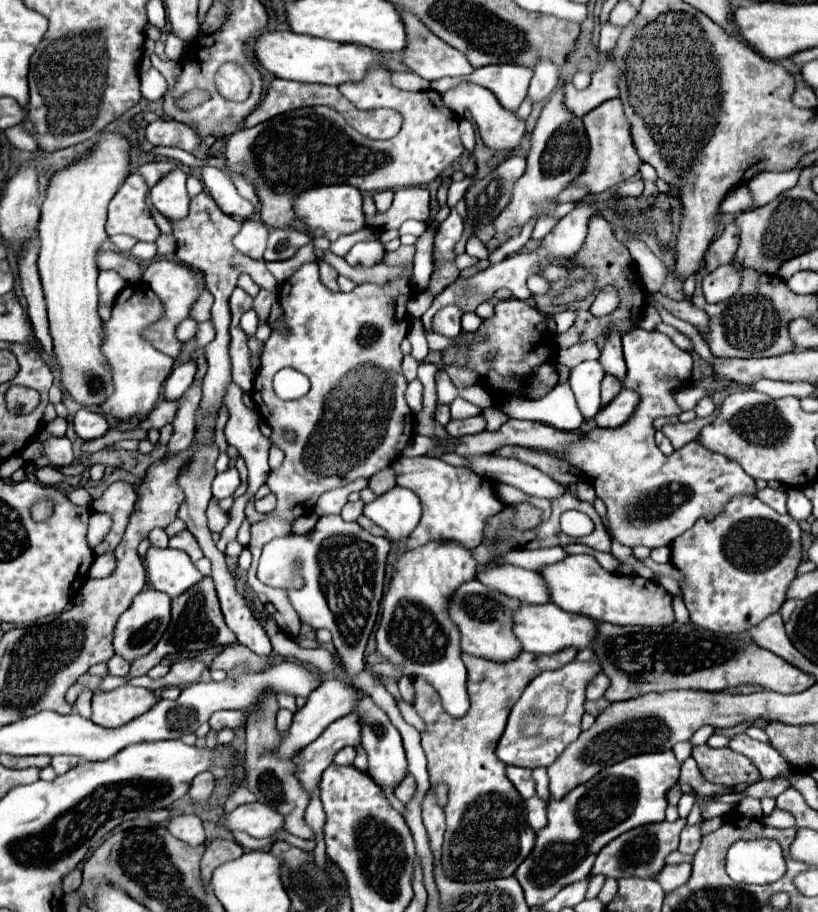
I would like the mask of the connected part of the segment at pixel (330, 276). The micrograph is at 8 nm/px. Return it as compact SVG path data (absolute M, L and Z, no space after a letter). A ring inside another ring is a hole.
M320 260L318 264L320 264L320 278L322 278L322 284L324 284L326 288L330 288L330 290L338 290L338 284L336 284L338 272L336 272L330 264L326 264L324 260Z

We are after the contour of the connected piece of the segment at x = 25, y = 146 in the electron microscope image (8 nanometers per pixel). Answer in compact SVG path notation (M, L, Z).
M18 124L14 128L8 128L6 132L6 138L12 146L16 146L18 150L38 150L38 142L32 138L32 134L24 128L24 124Z

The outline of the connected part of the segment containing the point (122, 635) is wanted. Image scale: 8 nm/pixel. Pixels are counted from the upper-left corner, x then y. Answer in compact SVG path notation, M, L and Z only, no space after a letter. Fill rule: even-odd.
M142 590L142 594L138 594L138 598L134 598L132 606L120 616L116 630L114 630L114 650L116 654L124 656L128 662L132 662L136 656L148 654L158 640L162 638L162 634L166 632L168 624L170 624L170 602L172 598L168 594L162 594L158 590Z

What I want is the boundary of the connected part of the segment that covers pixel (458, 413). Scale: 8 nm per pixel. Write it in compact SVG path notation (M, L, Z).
M456 398L452 404L450 404L450 412L452 412L452 420L462 420L466 416L476 416L482 412L482 408L470 404L468 400L464 398Z

